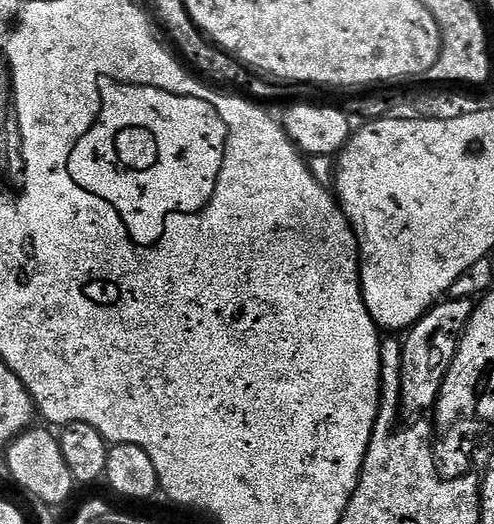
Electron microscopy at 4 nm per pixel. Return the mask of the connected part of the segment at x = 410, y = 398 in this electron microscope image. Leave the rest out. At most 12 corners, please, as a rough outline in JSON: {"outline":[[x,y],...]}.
{"outline":[[442,299],[401,341],[402,414],[425,415],[473,314]]}

